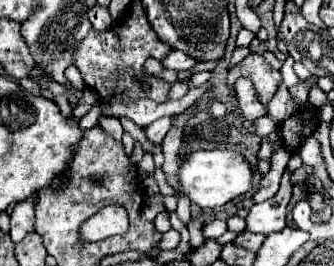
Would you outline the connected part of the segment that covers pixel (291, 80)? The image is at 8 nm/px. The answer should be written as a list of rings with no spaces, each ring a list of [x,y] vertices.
[[[287,57],[284,61],[280,72],[283,77],[283,82],[286,83],[287,87],[294,86],[301,82],[300,78],[296,75],[295,71],[293,70],[294,60],[292,57]]]

